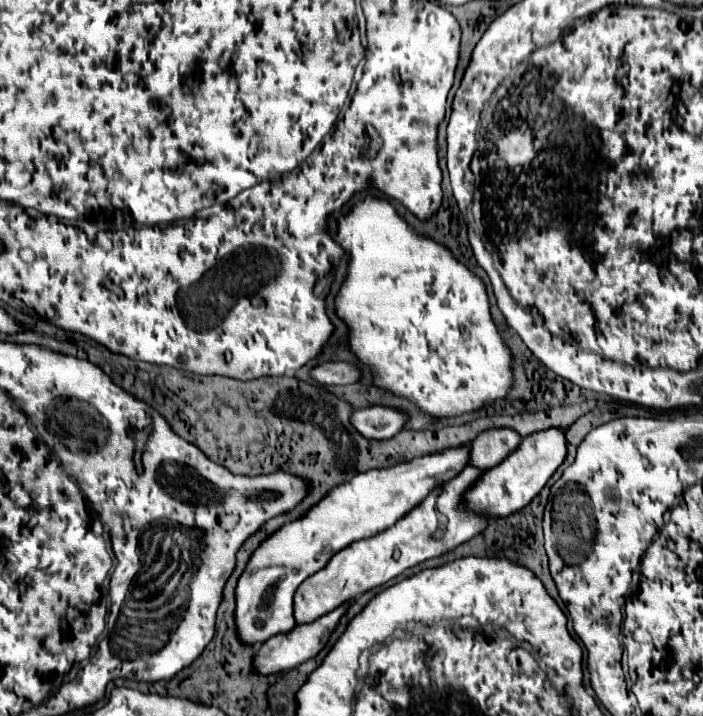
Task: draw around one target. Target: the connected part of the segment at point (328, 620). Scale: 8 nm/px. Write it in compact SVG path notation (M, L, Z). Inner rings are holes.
M348 603L342 605L340 609L334 609L332 613L324 615L324 617L320 617L320 619L314 621L314 623L296 625L290 633L282 633L282 635L272 637L272 639L268 639L266 643L258 645L258 647L256 647L256 657L254 657L254 669L256 669L256 673L260 673L260 675L284 673L284 671L290 671L290 669L298 667L298 665L304 663L304 661L316 657L316 655L324 649L324 645L328 643L328 637L330 637L330 633L334 631L334 627L338 625L338 621L340 621L340 617L344 615L346 607L348 607Z

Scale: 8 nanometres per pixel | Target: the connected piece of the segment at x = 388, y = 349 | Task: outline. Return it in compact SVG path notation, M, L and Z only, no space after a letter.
M368 195L364 201L356 203L344 217L338 217L336 221L336 233L338 233L338 243L348 249L350 261L348 261L348 273L346 279L340 285L340 291L334 299L334 309L336 315L346 323L348 327L348 349L356 355L356 359L366 365L372 371L372 385L392 393L394 397L404 397L412 403L416 403L416 407L420 409L420 413L430 415L434 419L448 419L448 417L460 417L464 413L472 413L478 411L482 407L494 405L496 399L506 399L512 385L514 385L514 373L512 373L512 353L508 349L508 345L504 343L504 339L500 337L500 331L496 329L492 315L490 315L490 305L488 305L488 293L486 293L486 285L484 281L474 275L464 263L460 263L452 251L430 239L424 237L416 231L410 229L410 225L406 223L406 219L402 215L398 215L398 211L390 205L388 199L380 199L380 197L372 197Z

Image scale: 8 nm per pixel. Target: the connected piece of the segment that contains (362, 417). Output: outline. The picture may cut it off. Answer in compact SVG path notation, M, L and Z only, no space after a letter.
M368 407L354 411L350 421L362 437L384 441L394 437L404 427L406 415L390 407Z

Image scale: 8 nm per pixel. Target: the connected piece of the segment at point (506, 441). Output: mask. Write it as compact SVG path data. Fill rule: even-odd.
M488 429L470 443L468 465L488 471L504 461L504 457L508 457L518 443L520 435L516 435L512 429Z

